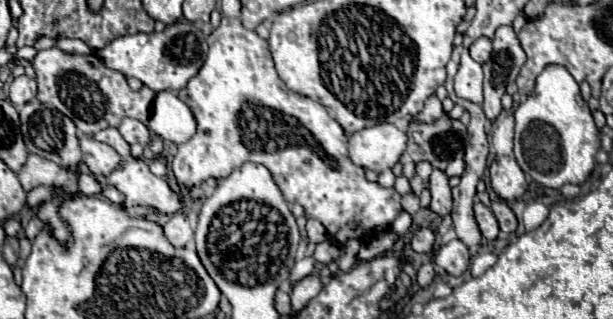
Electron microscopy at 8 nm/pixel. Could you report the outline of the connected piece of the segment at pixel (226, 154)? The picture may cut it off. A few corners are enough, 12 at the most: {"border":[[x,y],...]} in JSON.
{"border":[[222,18],[178,92],[180,186],[244,162],[334,242],[402,212],[342,126],[280,88],[268,42]]}

